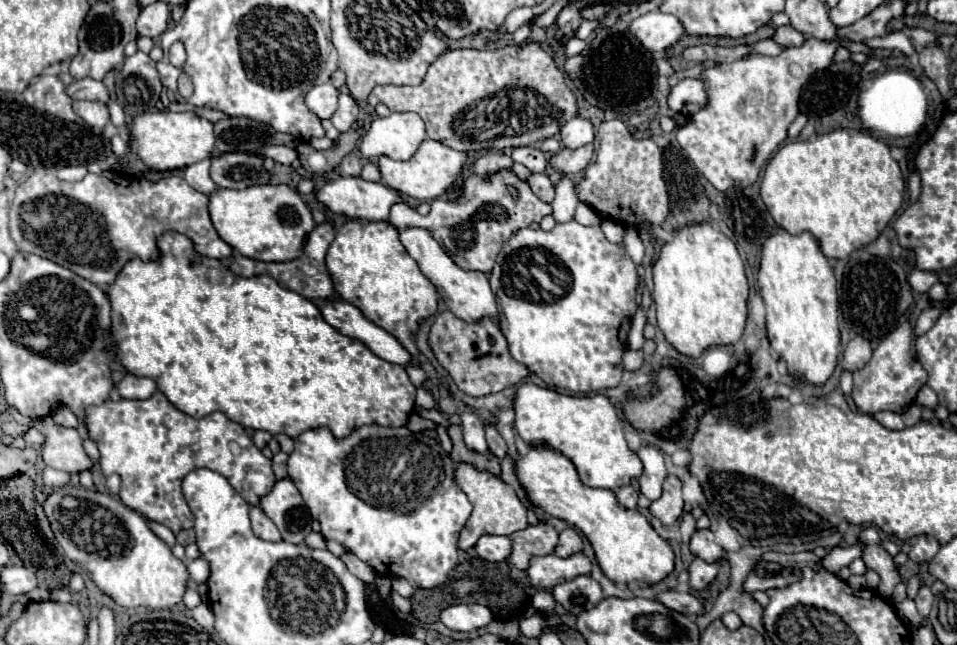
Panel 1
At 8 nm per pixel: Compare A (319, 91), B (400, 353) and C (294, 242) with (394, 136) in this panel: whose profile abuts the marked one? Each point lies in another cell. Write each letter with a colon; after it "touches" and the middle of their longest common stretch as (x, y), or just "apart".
A: apart
B: apart
C: apart

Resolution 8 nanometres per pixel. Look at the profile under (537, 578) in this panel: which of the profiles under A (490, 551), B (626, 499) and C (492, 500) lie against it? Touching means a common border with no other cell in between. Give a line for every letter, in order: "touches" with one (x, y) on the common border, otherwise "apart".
A: apart
B: apart
C: apart

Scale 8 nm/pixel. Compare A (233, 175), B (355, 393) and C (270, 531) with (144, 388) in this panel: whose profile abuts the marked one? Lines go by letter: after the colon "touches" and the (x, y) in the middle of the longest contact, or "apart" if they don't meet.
A: apart
B: touches (146, 377)
C: apart

